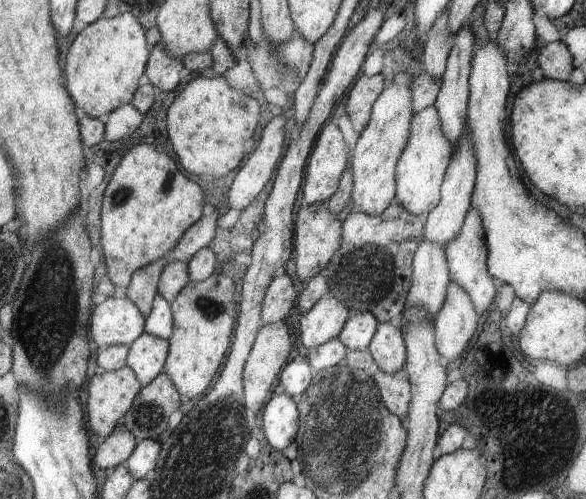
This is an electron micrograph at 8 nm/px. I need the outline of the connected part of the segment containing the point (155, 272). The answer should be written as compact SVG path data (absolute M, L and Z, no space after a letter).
M206 205L206 209L204 209L204 219L200 221L200 223L196 223L194 227L190 227L186 233L184 233L184 239L180 241L180 245L174 249L174 251L170 251L170 255L168 257L164 257L162 261L156 261L156 263L152 263L150 267L144 267L144 269L140 269L140 271L136 271L136 275L134 275L134 279L132 279L132 283L130 283L130 287L128 287L128 293L126 293L126 297L128 299L132 299L134 303L138 303L138 307L140 307L140 311L144 311L144 315L146 317L150 317L150 313L154 311L154 301L156 301L156 297L160 295L160 281L162 281L162 275L164 275L164 269L166 269L166 265L168 265L168 261L192 261L194 259L194 255L198 255L202 249L206 249L206 247L210 247L210 243L216 239L216 235L218 235L218 207L212 207L212 205Z

